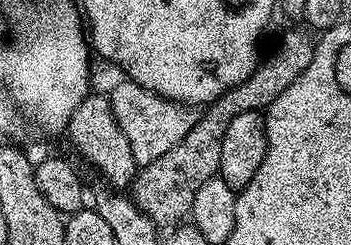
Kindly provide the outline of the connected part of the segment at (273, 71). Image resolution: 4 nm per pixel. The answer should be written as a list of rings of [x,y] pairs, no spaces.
[[[308,30],[305,31],[283,32],[277,48],[262,58],[255,73],[251,73],[247,81],[227,89],[214,103],[208,104],[200,112],[191,133],[187,133],[187,137],[183,137],[183,141],[179,141],[175,149],[163,153],[159,161],[151,161],[151,165],[138,170],[131,184],[131,198],[138,209],[158,228],[164,229],[168,223],[180,224],[184,220],[181,218],[184,215],[186,218],[192,212],[195,193],[199,193],[199,188],[220,172],[223,136],[227,134],[227,125],[231,125],[233,118],[239,117],[239,113],[248,111],[264,112],[271,105],[271,101],[275,101],[275,97],[279,97],[279,93],[283,93],[283,89],[287,89],[287,85],[291,85],[295,77],[299,77],[299,73],[308,71],[314,66],[312,39],[314,36]]]

